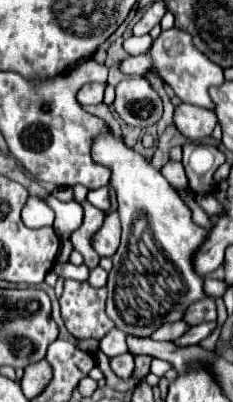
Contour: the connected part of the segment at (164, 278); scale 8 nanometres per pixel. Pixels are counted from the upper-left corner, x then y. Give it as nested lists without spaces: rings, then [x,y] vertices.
[[[113,131],[99,135],[93,139],[91,145],[91,157],[97,165],[109,167],[111,171],[111,185],[117,195],[117,211],[123,225],[121,245],[117,253],[113,255],[113,269],[109,273],[107,281],[107,315],[115,323],[117,329],[121,329],[127,335],[135,337],[149,337],[159,325],[181,321],[185,309],[195,303],[203,295],[203,279],[193,269],[193,251],[199,249],[199,245],[207,239],[207,231],[193,223],[189,207],[181,201],[177,191],[171,187],[171,183],[161,175],[159,169],[151,165],[149,159],[145,159],[141,153],[133,151],[123,137],[115,135]]]

